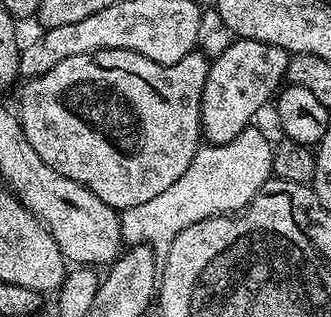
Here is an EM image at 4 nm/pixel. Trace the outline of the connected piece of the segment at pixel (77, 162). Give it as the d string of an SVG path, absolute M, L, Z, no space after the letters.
M104 48L98 52L75 54L71 58L63 58L63 62L51 66L51 70L47 70L47 74L39 74L24 81L25 89L21 92L21 108L19 107L19 119L23 126L23 134L27 134L27 142L31 142L35 154L39 154L39 158L43 158L43 162L47 162L47 166L51 166L51 170L79 182L84 188L94 192L107 206L118 210L124 210L131 206L143 206L143 202L148 202L158 194L163 194L163 190L167 190L167 186L171 186L171 182L180 178L183 170L187 170L187 166L191 166L191 158L195 158L203 140L201 95L203 86L207 82L209 66L210 61L197 50L187 53L174 64L151 62L151 58L143 58L143 54L122 48Z

